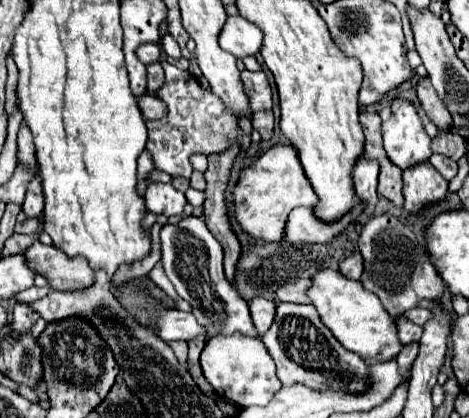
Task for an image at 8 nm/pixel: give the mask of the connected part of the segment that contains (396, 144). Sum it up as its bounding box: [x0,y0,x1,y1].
[383,99,431,169]

